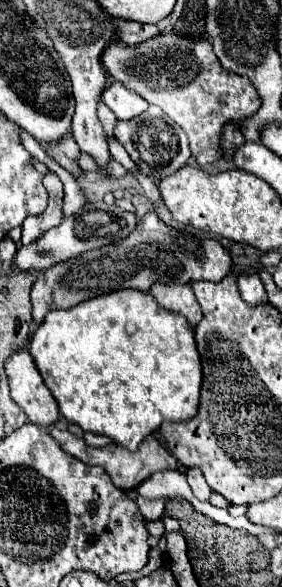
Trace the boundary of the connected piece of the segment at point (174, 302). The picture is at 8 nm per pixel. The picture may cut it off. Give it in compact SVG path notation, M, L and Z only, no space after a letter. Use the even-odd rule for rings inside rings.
M152 284L150 294L158 300L162 308L170 308L184 314L190 326L196 326L200 322L202 318L200 304L190 284Z

